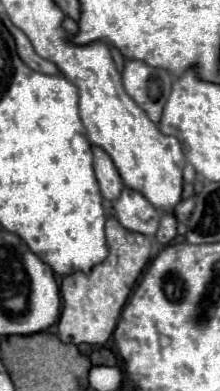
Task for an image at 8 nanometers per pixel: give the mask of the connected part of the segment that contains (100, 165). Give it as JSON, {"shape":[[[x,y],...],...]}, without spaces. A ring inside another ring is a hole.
{"shape":[[[93,145],[93,167],[95,167],[95,177],[99,181],[99,189],[101,189],[101,195],[109,201],[115,201],[123,189],[123,181],[111,161],[111,157],[97,145]]]}

